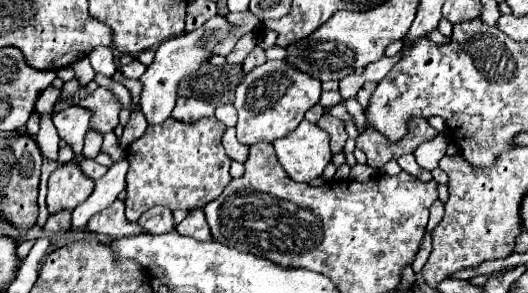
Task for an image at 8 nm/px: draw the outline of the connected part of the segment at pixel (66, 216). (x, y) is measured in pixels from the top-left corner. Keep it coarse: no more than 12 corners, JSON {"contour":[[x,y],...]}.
{"contour":[[68,210],[54,212],[48,216],[44,230],[52,232],[68,230]]}

